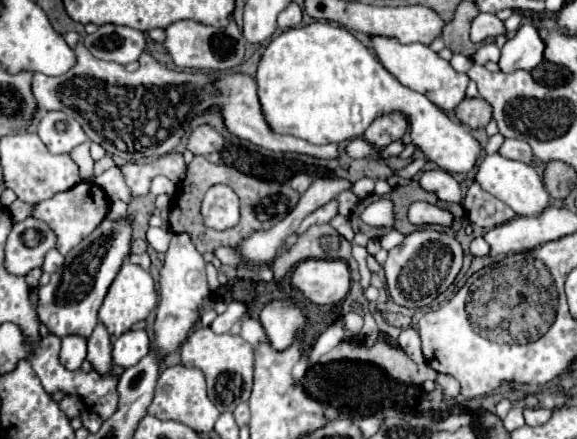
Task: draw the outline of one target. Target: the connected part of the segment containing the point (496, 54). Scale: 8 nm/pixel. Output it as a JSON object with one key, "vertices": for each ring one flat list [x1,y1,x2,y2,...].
{"vertices":[[494,43,482,45,482,47,472,55,472,59,474,59,474,63,480,63,480,65,484,65,484,63,488,63,488,61,498,61,498,59,500,59,500,49,498,49]]}

